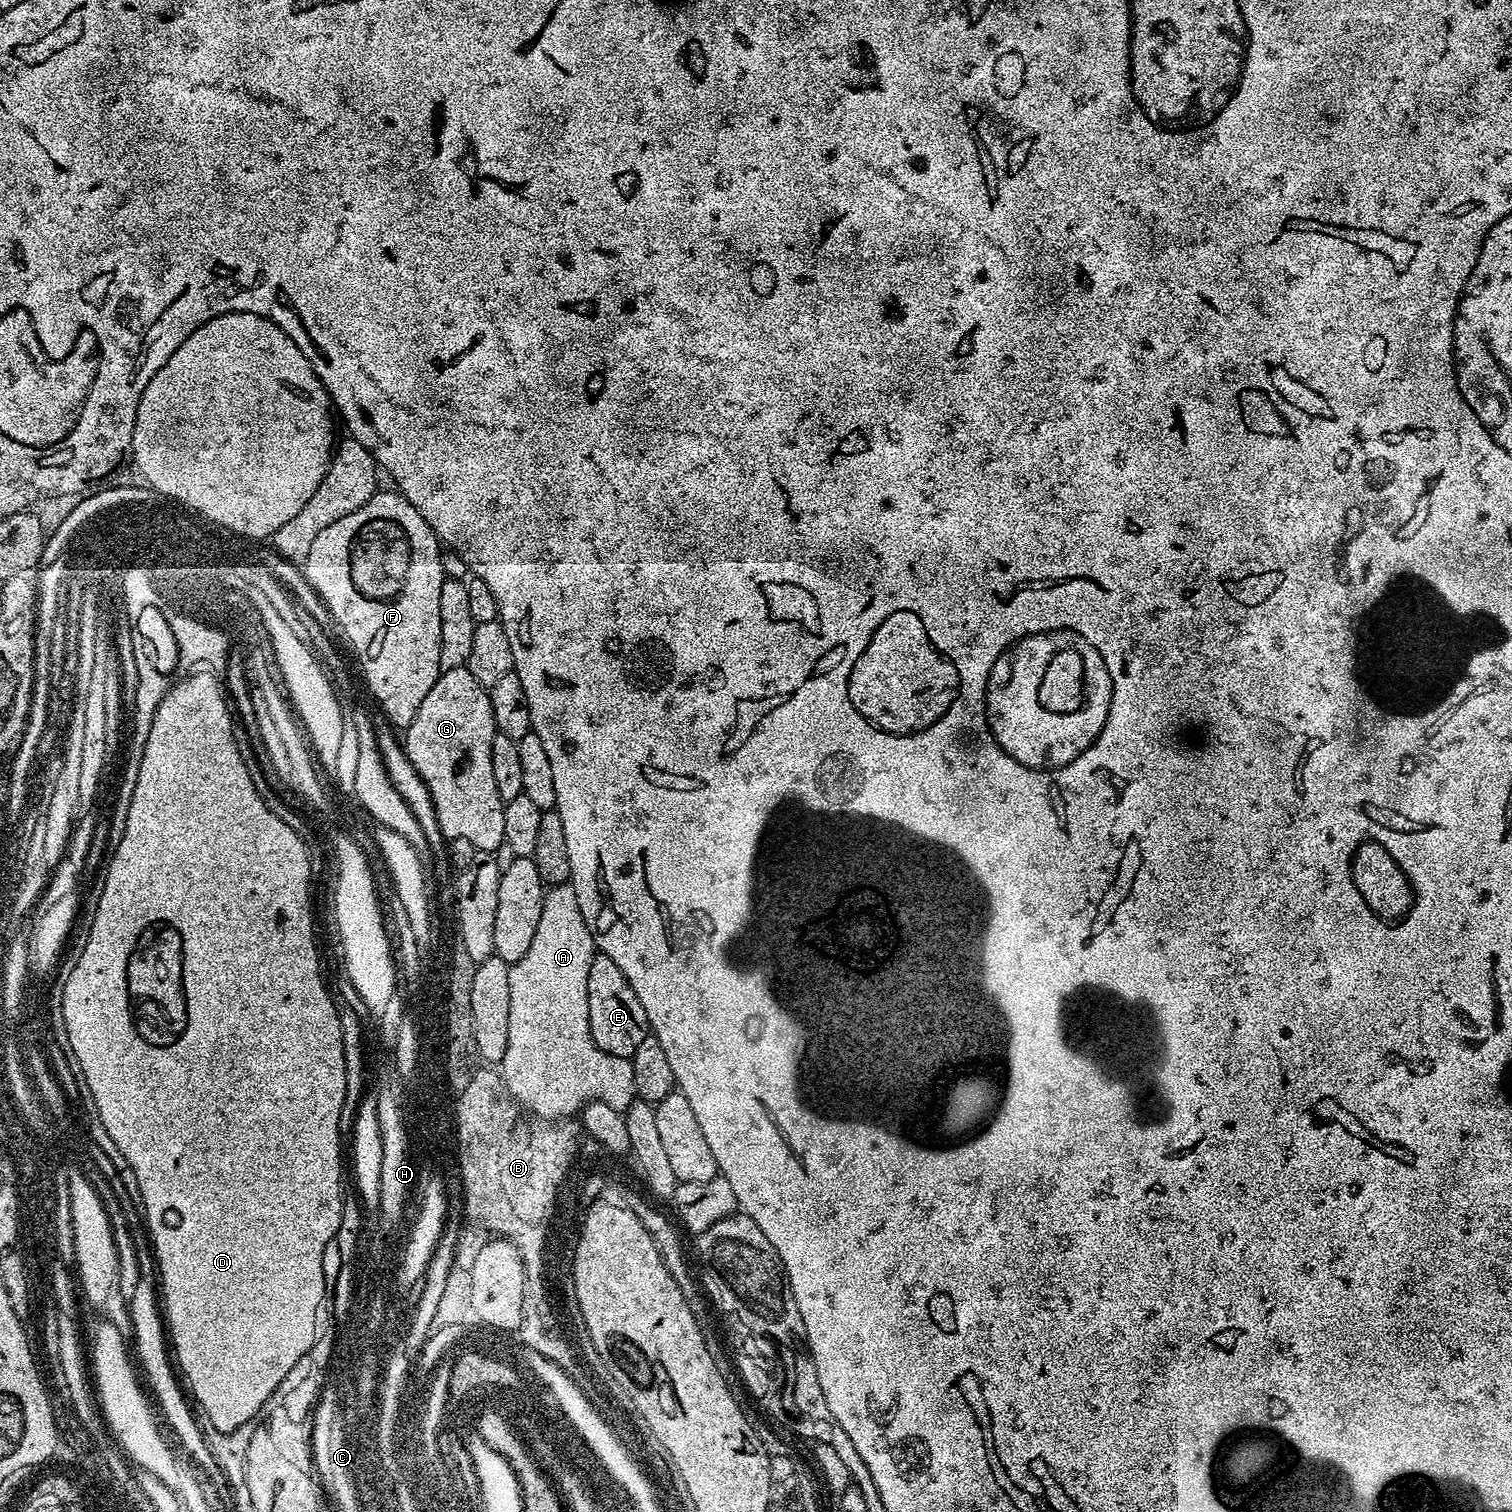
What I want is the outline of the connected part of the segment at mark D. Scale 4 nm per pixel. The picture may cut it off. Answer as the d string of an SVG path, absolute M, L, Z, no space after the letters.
M142 762L142 764L141 764L141 766L140 766L140 767L139 767L139 769L138 769L138 780L137 780L137 786L135 786L135 788L134 788L134 794L133 794L133 797L132 797L132 799L130 799L130 806L129 806L129 807L128 807L128 808L127 808L127 809L126 809L126 811L125 811L125 812L124 812L124 813L123 813L123 816L124 816L124 833L122 833L122 834L121 834L121 836L120 836L120 841L118 841L118 842L117 842L117 844L116 844L116 849L114 849L114 850L113 850L113 852L112 852L112 861L110 861L110 862L109 862L109 864L108 864L108 873L106 873L106 874L105 874L105 876L104 876L104 889L102 889L102 890L101 890L101 892L100 892L100 901L98 901L98 902L97 902L97 904L96 904L96 913L94 913L94 914L93 914L93 916L92 916L92 925L90 925L90 926L89 926L89 928L88 928L88 937L86 937L86 938L85 938L85 940L84 940L84 953L82 953L82 954L81 954L81 956L80 956L80 957L78 957L78 958L77 958L77 960L76 960L76 965L74 965L74 966L73 966L73 968L72 968L72 969L70 969L70 970L69 970L69 972L66 972L66 975L65 975L65 976L64 976L64 980L65 980L65 990L64 990L64 991L62 991L62 1018L63 1018L63 1019L64 1019L64 1033L63 1033L63 1035L62 1035L62 1036L63 1036L63 1039L64 1039L64 1040L65 1040L65 1041L66 1041L66 1048L67 1048L67 1051L68 1051L68 1052L69 1052L69 1053L70 1053L70 1056L71 1056L71 1059L72 1059L72 1060L73 1060L73 1061L74 1061L74 1064L75 1064L75 1067L76 1067L76 1068L77 1068L77 1069L78 1069L78 1072L79 1072L79 1075L80 1075L80 1076L81 1076L81 1077L82 1077L82 1084L83 1084L83 1087L84 1087L84 1088L85 1088L85 1086L86 1086L86 1087L88 1087L88 1092L89 1092L89 1094L90 1094L90 1095L92 1095L92 1102L90 1102L90 1104L91 1104L91 1107L92 1107L92 1108L93 1108L93 1109L95 1109L95 1110L96 1110L96 1111L97 1111L97 1112L98 1112L98 1116L99 1116L99 1118L100 1118L100 1119L101 1119L101 1120L102 1120L102 1124L103 1124L103 1126L104 1126L104 1127L105 1127L105 1128L106 1128L106 1131L107 1131L107 1133L108 1133L108 1134L110 1134L110 1139L111 1139L111 1141L113 1141L113 1142L114 1142L114 1143L115 1143L115 1145L117 1145L117 1146L118 1146L118 1149L119 1149L119 1150L122 1150L122 1157L123 1157L123 1158L125 1158L125 1163L127 1163L127 1164L128 1164L128 1165L129 1165L129 1166L130 1166L130 1170L132 1170L132 1171L134 1171L134 1173L135 1173L135 1177L137 1177L137 1178L138 1178L138 1185L139 1185L139 1189L140 1189L140 1190L142 1190L142 1202L143 1202L143 1203L144 1203L144 1218L145 1218L145 1221L146 1221L146 1232L147 1232L147 1235L149 1235L149 1234L150 1234L150 1235L152 1235L152 1248L153 1248L153 1250L154 1250L154 1251L156 1251L156 1260L157 1260L157 1262L158 1262L158 1263L160 1263L160 1284L161 1284L161 1286L162 1286L162 1287L164 1287L164 1296L163 1296L163 1292L162 1292L162 1312L163 1312L163 1315L164 1315L164 1316L165 1316L165 1317L166 1317L166 1328L167 1328L167 1331L168 1331L168 1332L169 1332L169 1333L170 1333L170 1344L171 1344L171 1347L172 1347L172 1348L173 1348L173 1349L174 1349L174 1360L175 1360L175 1363L176 1363L176 1364L177 1364L177 1365L178 1365L178 1368L179 1368L179 1371L180 1371L180 1372L181 1372L181 1373L182 1373L182 1376L183 1376L183 1379L184 1379L184 1380L185 1380L185 1381L186 1381L186 1384L187 1384L187 1380L186 1380L186 1379L188 1379L188 1384L189 1384L189 1386L190 1386L190 1387L192 1387L192 1392L193 1392L193 1394L194 1394L194 1395L196 1395L196 1397L194 1397L194 1400L195 1400L195 1403L197 1403L197 1404L201 1404L201 1405L202 1405L202 1406L204 1406L204 1407L205 1407L205 1408L206 1408L206 1410L208 1410L208 1411L209 1411L209 1414L210 1414L210 1418L211 1418L211 1420L212 1420L212 1422L213 1422L213 1424L214 1424L214 1426L215 1426L215 1427L216 1427L216 1431L217 1431L217 1433L220 1433L220 1434L223 1434L223 1432L232 1432L232 1431L234 1431L234 1430L235 1430L235 1428L240 1428L240 1427L242 1427L242 1426L243 1426L243 1424L244 1424L244 1423L246 1423L246 1422L247 1422L247 1420L252 1420L252 1419L254 1419L254 1418L255 1418L255 1416L256 1416L256 1415L258 1415L258 1414L259 1414L259 1412L260 1412L260 1407L262 1407L262 1408L264 1408L264 1407L265 1407L265 1405L267 1405L267 1403L268 1403L268 1399L269 1399L269 1392L271 1392L271 1383L272 1383L272 1382L274 1382L274 1381L276 1381L276 1380L277 1380L277 1378L278 1378L278 1374L282 1374L282 1373L283 1373L283 1372L284 1372L284 1371L285 1371L285 1372L287 1372L287 1374L289 1374L289 1372L290 1372L290 1370L291 1370L291 1368L292 1368L292 1367L294 1367L294 1365L295 1365L295 1363L296 1363L296 1362L298 1362L298 1360L299 1360L299 1359L300 1359L300 1358L302 1358L302 1356L303 1356L303 1355L305 1355L305 1354L307 1354L307 1351L308 1351L308 1350L310 1350L310 1349L311 1349L311 1346L312 1346L312 1344L313 1344L313 1343L315 1343L315 1342L316 1342L316 1341L317 1341L317 1335L318 1335L318 1328L316 1328L316 1319L318 1319L318 1318L319 1318L319 1316L320 1316L320 1307L322 1307L322 1306L323 1306L323 1304L324 1304L324 1300L323 1300L323 1298L324 1298L324 1299L325 1299L325 1297L324 1297L324 1296L323 1296L323 1295L322 1295L322 1277L321 1277L321 1275L320 1275L320 1269L321 1269L321 1268L322 1268L322 1254L326 1254L326 1246L327 1246L327 1245L328 1245L328 1243L329 1243L329 1242L330 1242L330 1241L331 1241L331 1240L335 1240L335 1239L337 1239L337 1236L338 1236L338 1233L336 1233L336 1231L338 1231L338 1230L339 1230L339 1228L342 1228L342 1225L343 1225L343 1224L344 1224L344 1220L343 1220L343 1214L344 1214L344 1212L345 1212L345 1211L346 1211L346 1205L344 1205L344 1168L343 1168L343 1166L342 1166L342 1165L340 1165L340 1141L342 1141L342 1135L341 1135L341 1132L340 1132L340 1130L339 1130L339 1119L340 1119L340 1117L341 1117L341 1111L342 1111L342 1106L343 1106L343 1100L344 1100L344 1099L345 1099L345 1098L346 1098L346 1090L347 1090L347 1082L348 1082L348 1080L349 1080L349 1057L348 1057L348 1056L347 1056L347 1055L345 1055L345 1056L344 1056L344 1054L346 1054L346 1047L345 1047L345 1042L344 1042L344 1036L343 1036L343 1028L344 1028L344 1024L343 1024L343 1023L342 1023L342 1020L340 1020L340 1016L339 1016L339 1014L338 1014L338 1013L336 1013L336 1004L335 1004L335 1002L334 1002L334 1001L332 1001L332 996L331 996L331 994L330 994L330 993L328 993L328 988L327 988L327 986L326 986L326 985L324 985L324 976L323 976L323 974L322 974L322 973L320 973L320 952L319 952L319 950L318 950L318 949L316 949L316 936L315 936L315 934L314 934L314 933L312 933L312 860L311 860L311 858L310 858L310 857L308 857L308 852L310 852L310 848L309 848L309 845L307 845L307 844L305 844L305 842L304 842L304 839L303 839L303 838L301 838L301 836L299 836L299 835L298 835L298 834L294 834L294 830L290 830L290 826L286 826L286 822L282 822L282 818L278 818L278 817L277 817L277 816L275 816L275 815L274 815L274 813L273 813L273 812L271 812L271 811L270 811L270 809L268 809L268 807L267 807L267 806L266 806L266 802L262 802L262 798L261 798L261 797L260 797L260 795L259 795L259 794L258 794L258 790L254 790L254 782L253 782L253 781L252 781L252 779L251 779L251 778L250 778L250 774L249 774L249 773L248 773L248 771L247 771L247 770L246 770L246 766L245 766L245 765L244 765L244 763L243 763L243 762Z

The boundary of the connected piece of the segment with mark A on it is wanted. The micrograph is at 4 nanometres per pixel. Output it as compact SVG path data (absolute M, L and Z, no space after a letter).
M571 883L551 885L544 894L542 918L538 920L538 930L534 934L533 941L530 942L530 950L526 950L526 954L522 954L522 958L518 958L518 962L510 967L510 1042L506 1042L506 1058L502 1065L504 1085L508 1088L512 1099L520 1105L521 1109L527 1110L533 1117L541 1120L560 1122L565 1118L575 1117L585 1106L596 1100L606 1102L606 1106L627 1110L633 1100L637 1099L632 1061L618 1058L614 1054L606 1054L606 1050L598 1050L598 1046L590 1034L588 983L590 982L590 964L597 955L596 943L586 926L586 918L582 918L582 910L578 910L578 894L574 894Z

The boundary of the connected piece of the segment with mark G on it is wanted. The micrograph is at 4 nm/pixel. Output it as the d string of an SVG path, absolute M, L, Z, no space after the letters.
M465 666L463 668L455 668L454 670L441 671L440 676L434 682L434 686L430 686L430 694L426 694L426 699L422 701L422 706L418 706L418 714L414 714L414 722L410 722L410 726L402 736L402 743L406 754L410 758L410 762L414 762L414 770L418 770L422 782L426 782L430 794L434 798L434 806L438 814L438 826L442 826L442 834L445 841L450 841L454 838L467 838L468 841L474 842L477 850L491 853L495 853L496 847L504 843L502 818L504 817L505 801L500 799L498 786L494 786L494 770L490 766L490 746L497 734L496 723L494 722L494 710L490 706L488 689L484 687L482 682L478 682L478 678L474 678L474 674L470 674L470 670Z

